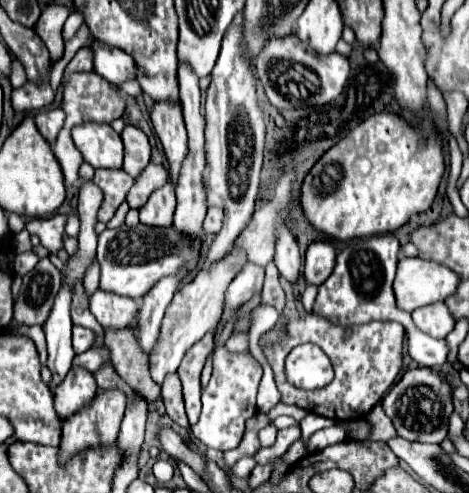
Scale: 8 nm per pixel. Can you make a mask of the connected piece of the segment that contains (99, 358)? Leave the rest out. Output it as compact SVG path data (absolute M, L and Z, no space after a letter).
M90 348L90 350L86 350L74 358L74 364L84 366L90 372L96 372L98 368L102 368L108 362L110 362L110 350L108 348Z

